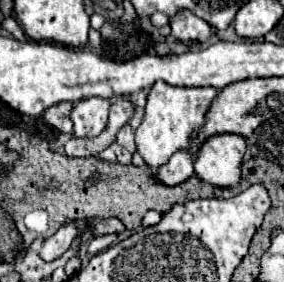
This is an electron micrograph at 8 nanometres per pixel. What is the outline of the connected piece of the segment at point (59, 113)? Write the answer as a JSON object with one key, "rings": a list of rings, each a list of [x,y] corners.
{"rings":[[[62,101],[58,105],[52,105],[48,109],[44,109],[42,113],[42,119],[52,125],[54,129],[62,131],[62,133],[72,133],[72,121],[70,121],[70,109],[72,109],[72,103],[68,101]]]}

